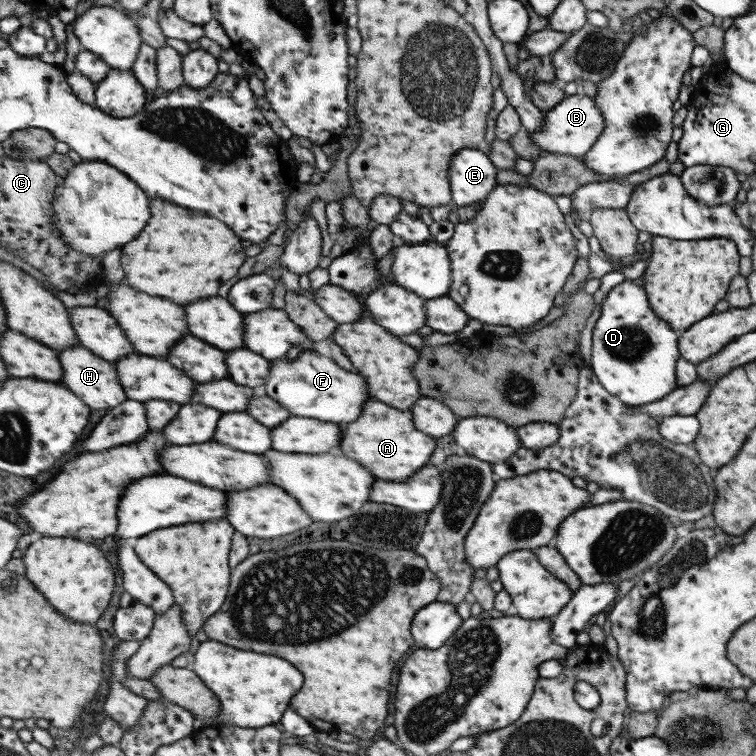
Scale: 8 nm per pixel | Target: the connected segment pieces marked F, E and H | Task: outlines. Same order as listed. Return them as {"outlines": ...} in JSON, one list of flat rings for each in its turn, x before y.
{"outlines":[[[301,350,295,360,287,360,286,357,274,360,271,370,262,392,281,403,293,416,323,420,341,426,361,418,365,404,373,400,362,374,341,368,333,358,317,351]],[[464,148,456,152,450,164,450,179,452,180,453,200,459,207,468,204,483,203,489,194,499,186,497,184,497,174,499,169,493,164,490,156,484,154,482,149]],[[75,345,58,352,64,368,63,384,68,386,77,397,80,397,93,410,113,409,127,402,127,394,120,381,115,363,101,358,97,353]]]}

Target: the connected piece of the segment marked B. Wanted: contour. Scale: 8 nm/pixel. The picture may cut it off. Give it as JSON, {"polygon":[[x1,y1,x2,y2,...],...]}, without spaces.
{"polygon":[[581,93,567,95,557,106,546,112,544,127,532,133,532,139,546,154,565,154,581,158,595,142,603,128,603,117,593,99]]}

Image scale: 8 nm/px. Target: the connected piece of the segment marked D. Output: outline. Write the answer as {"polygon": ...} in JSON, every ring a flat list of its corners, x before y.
{"polygon":[[621,280,609,290,600,304,599,317,591,330,591,359,587,365,607,393,621,401,623,405,643,406,668,396,676,389,675,363,680,357,677,348,678,332,674,331,649,308,646,292,636,281]]}

